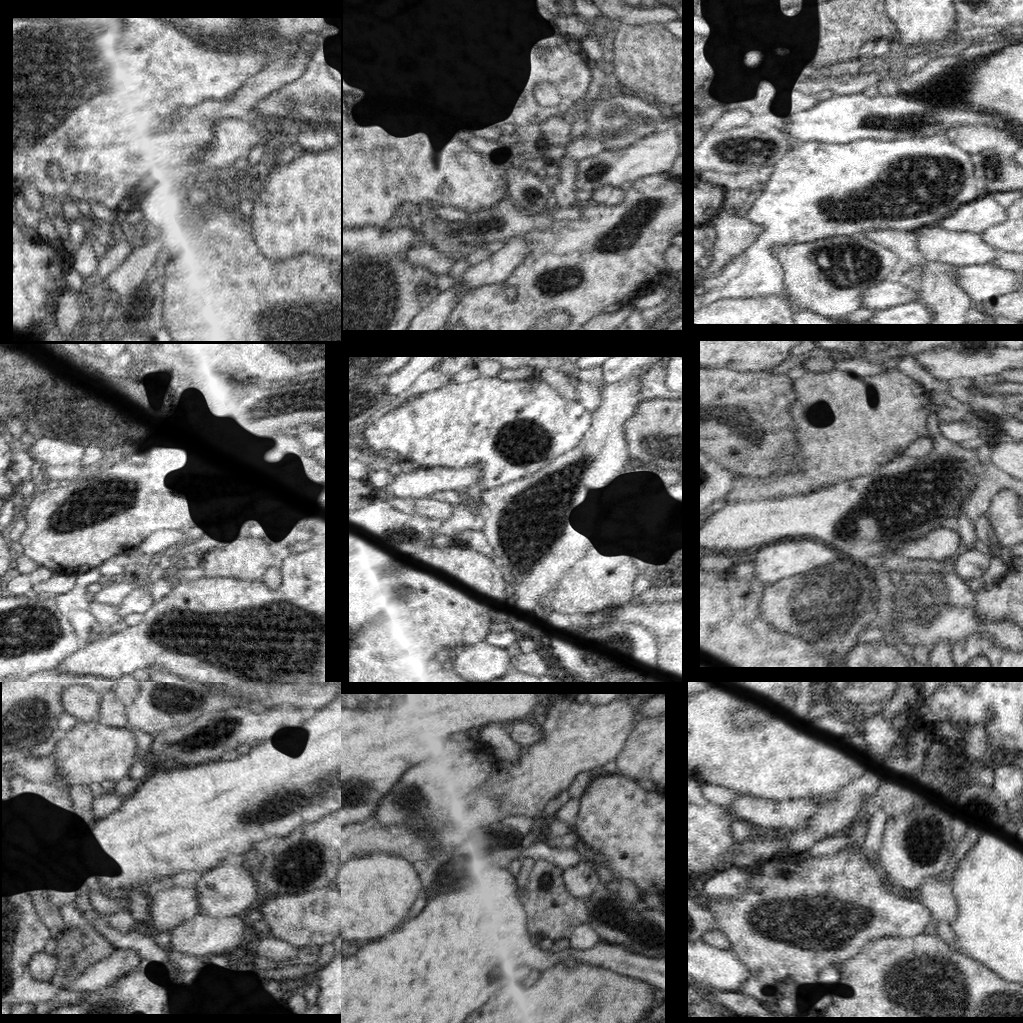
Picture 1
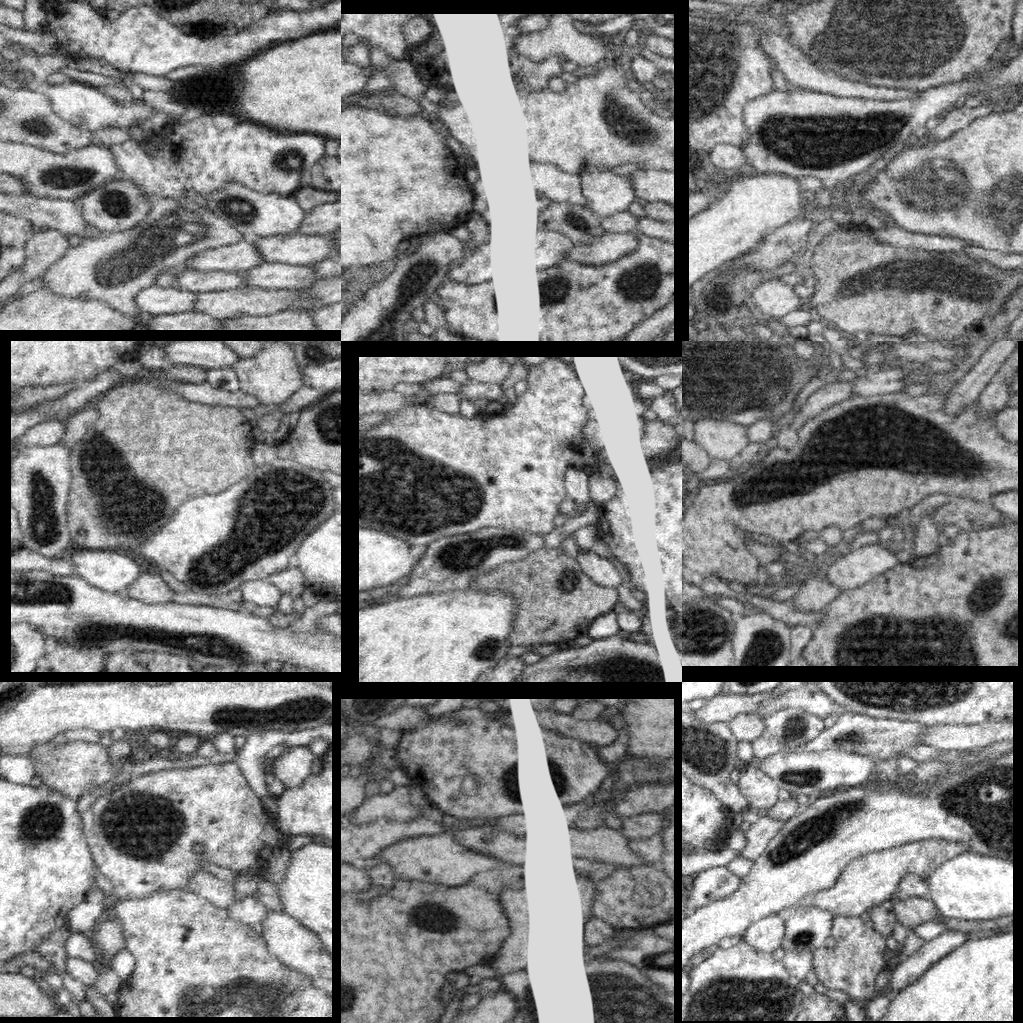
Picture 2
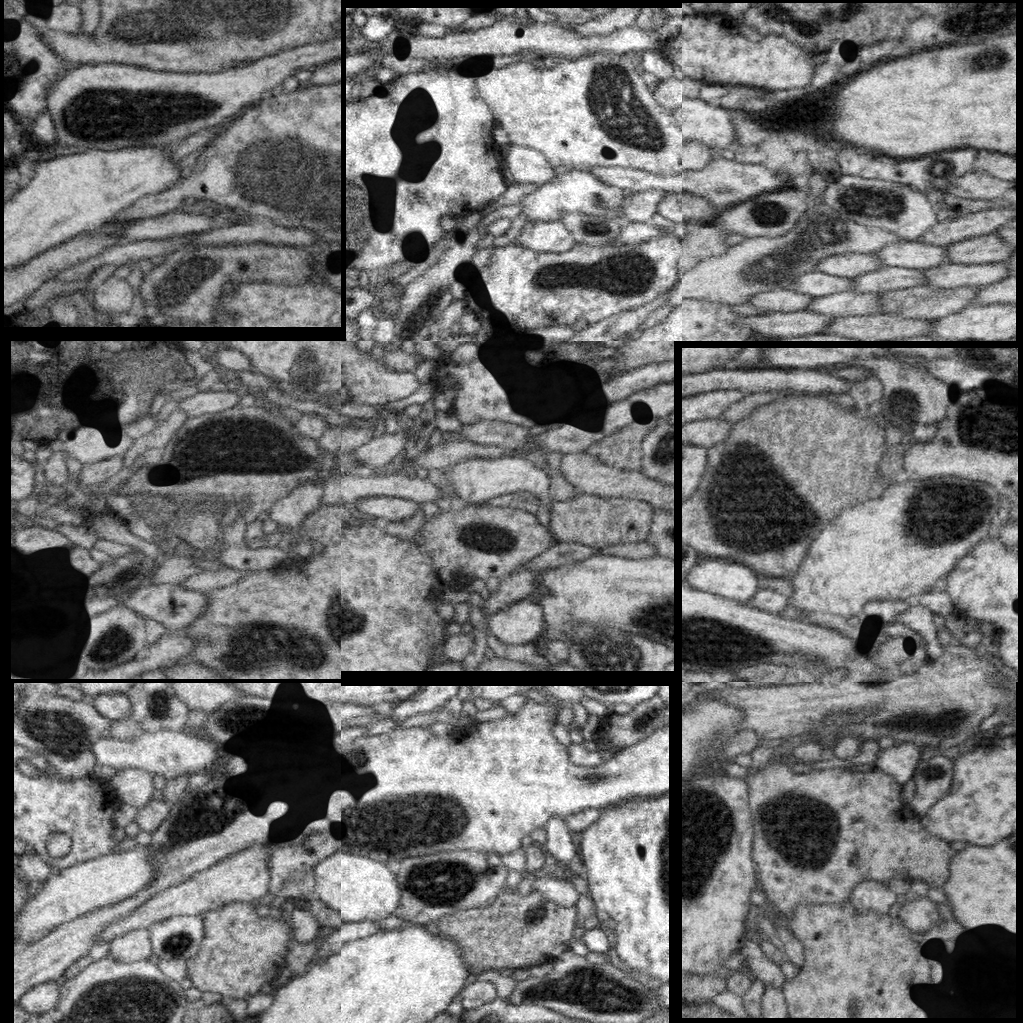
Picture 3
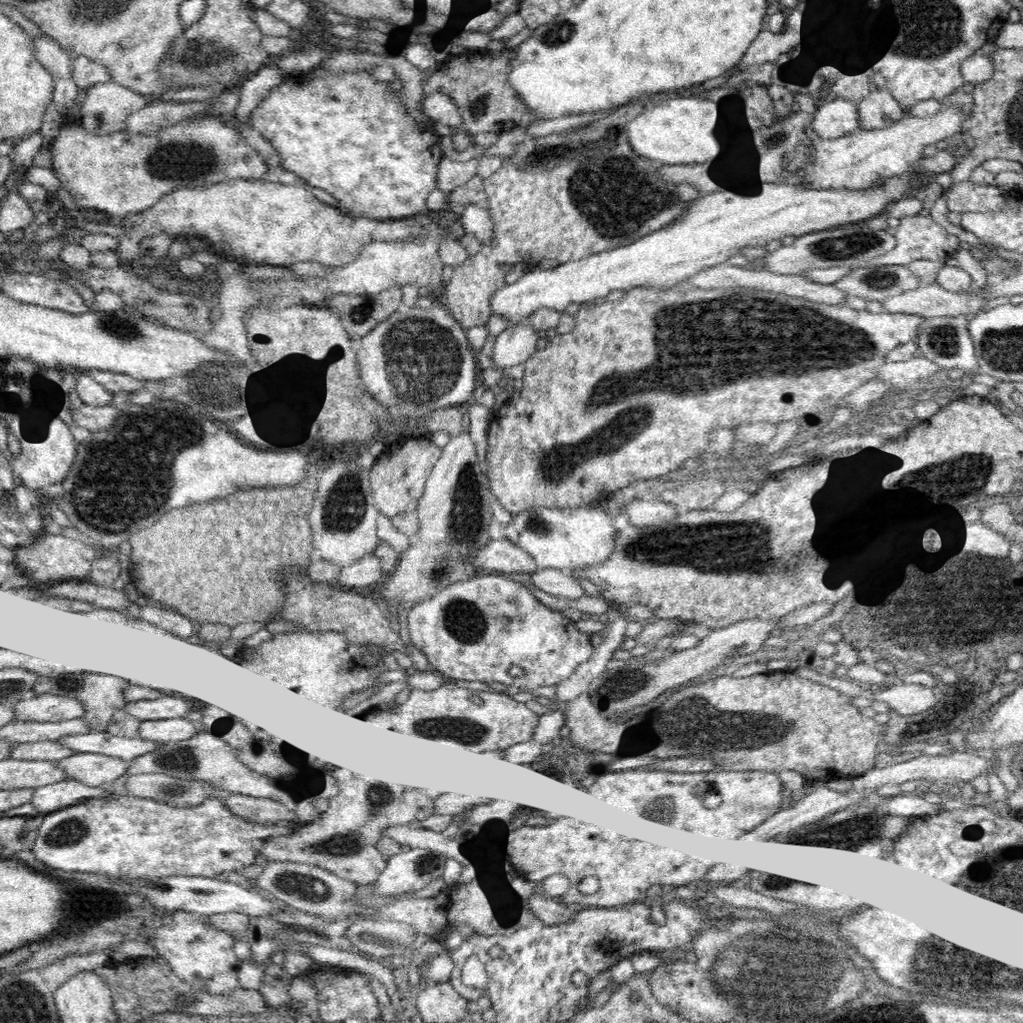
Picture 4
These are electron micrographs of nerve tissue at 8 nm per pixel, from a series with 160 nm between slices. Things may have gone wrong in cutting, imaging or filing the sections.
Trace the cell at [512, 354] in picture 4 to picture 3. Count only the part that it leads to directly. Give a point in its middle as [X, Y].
[524, 623]

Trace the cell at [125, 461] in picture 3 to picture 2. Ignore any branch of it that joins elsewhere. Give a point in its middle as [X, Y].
[834, 394]

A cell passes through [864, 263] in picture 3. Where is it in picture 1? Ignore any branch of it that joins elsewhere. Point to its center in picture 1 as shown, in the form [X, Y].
[957, 249]

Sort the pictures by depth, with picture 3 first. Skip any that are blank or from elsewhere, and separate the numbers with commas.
3, 2, 4, 1

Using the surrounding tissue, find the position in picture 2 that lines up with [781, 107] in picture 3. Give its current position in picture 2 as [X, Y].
[144, 84]

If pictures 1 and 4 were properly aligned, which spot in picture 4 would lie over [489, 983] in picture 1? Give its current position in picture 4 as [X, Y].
[553, 30]

